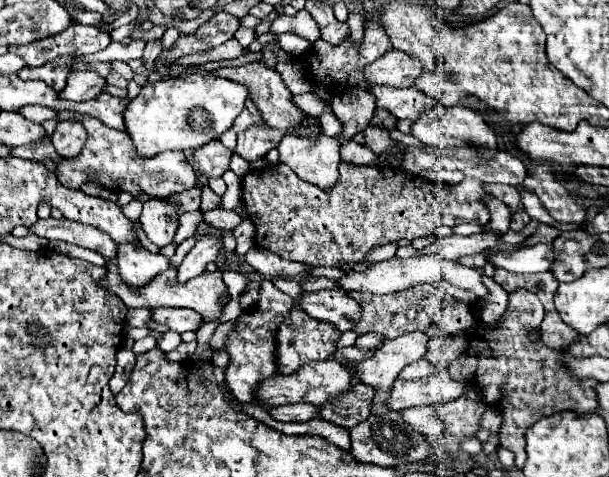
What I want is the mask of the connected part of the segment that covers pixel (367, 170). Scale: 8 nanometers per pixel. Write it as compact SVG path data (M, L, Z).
M284 163L268 165L260 171L250 171L242 179L242 201L248 209L250 219L256 225L256 245L266 251L276 253L282 259L298 261L306 265L324 265L324 267L340 267L348 261L362 261L366 253L384 243L400 241L400 239L416 239L424 235L432 235L438 223L454 227L458 223L476 223L486 225L490 215L480 199L484 197L482 183L478 179L464 179L458 183L458 189L440 185L418 175L406 173L394 167L378 167L378 165L350 165L342 163L340 177L332 191L320 191L312 183L304 183L298 175Z

